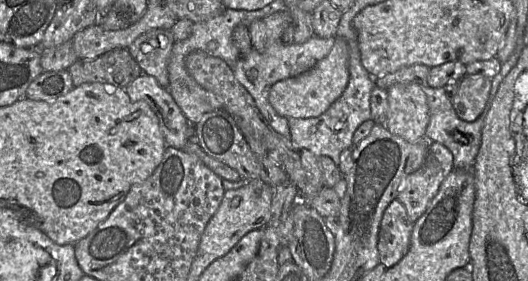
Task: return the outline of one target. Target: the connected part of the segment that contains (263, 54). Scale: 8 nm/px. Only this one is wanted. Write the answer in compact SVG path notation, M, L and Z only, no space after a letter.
M314 35L302 44L285 44L282 40L278 40L263 51L253 48L248 55L242 58L247 77L258 90L263 90L265 86L273 86L279 81L300 76L314 68L330 53L336 39L336 36L320 38Z

